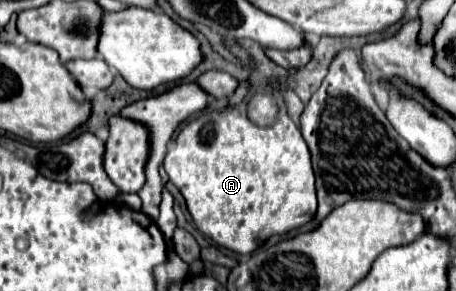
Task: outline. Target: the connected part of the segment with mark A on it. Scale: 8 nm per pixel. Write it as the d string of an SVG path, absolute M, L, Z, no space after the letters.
M247 101L227 111L203 111L179 131L175 147L165 155L163 167L171 183L185 197L197 229L219 247L239 255L251 255L271 235L285 235L291 229L299 229L309 223L317 211L315 173L310 151L305 147L299 127L289 119L285 107L279 107L277 121L271 127L259 127L249 121Z

